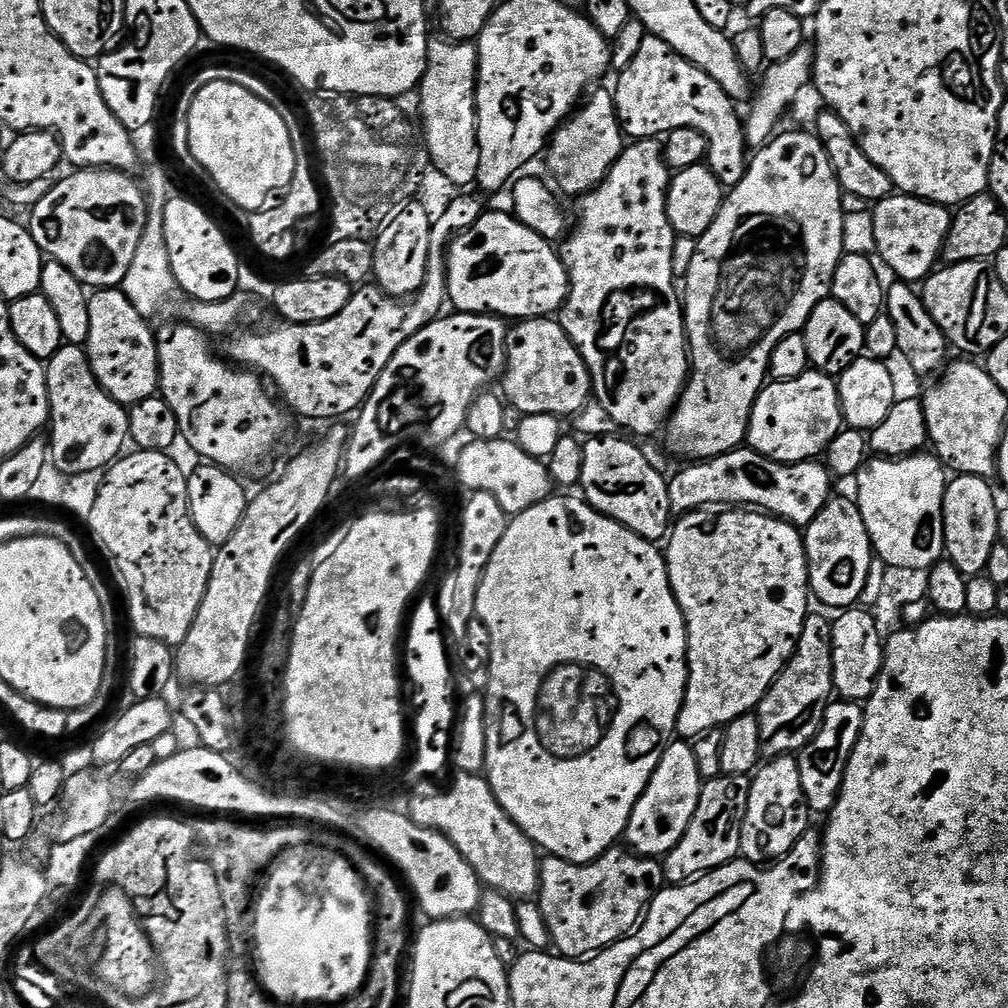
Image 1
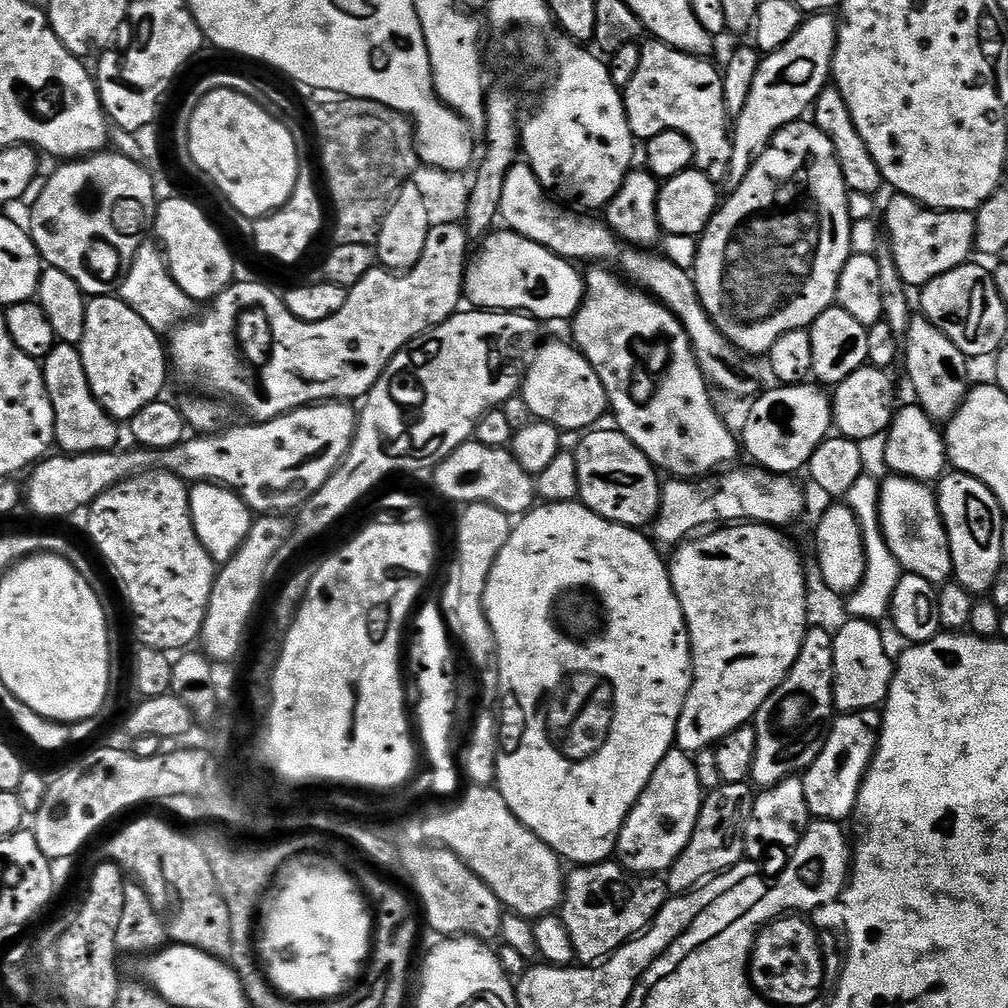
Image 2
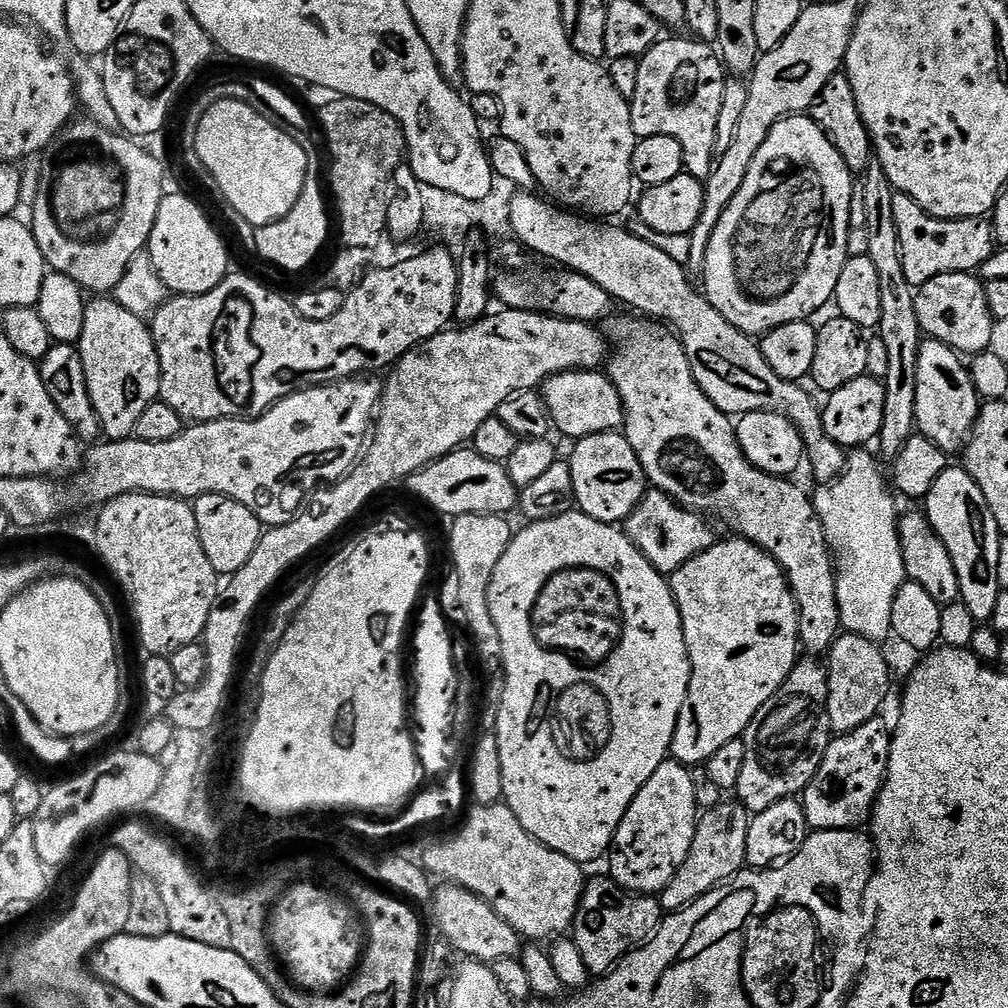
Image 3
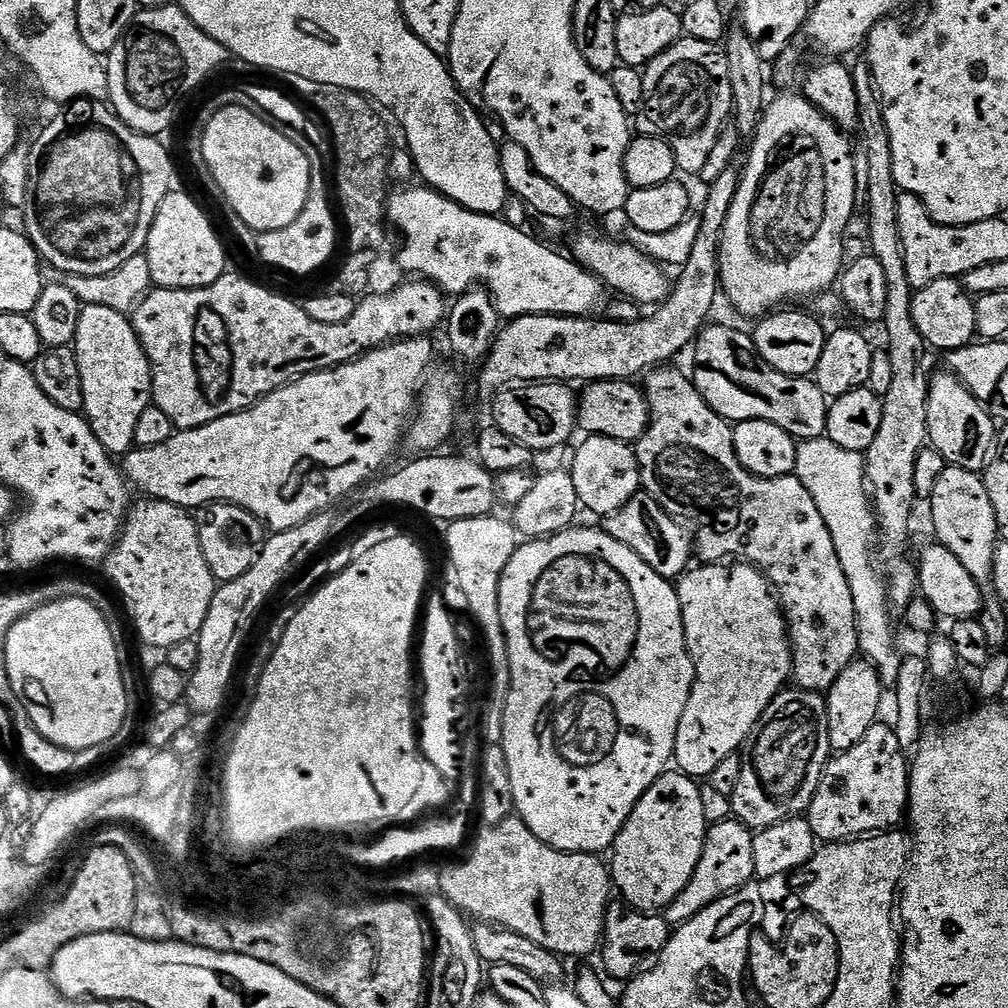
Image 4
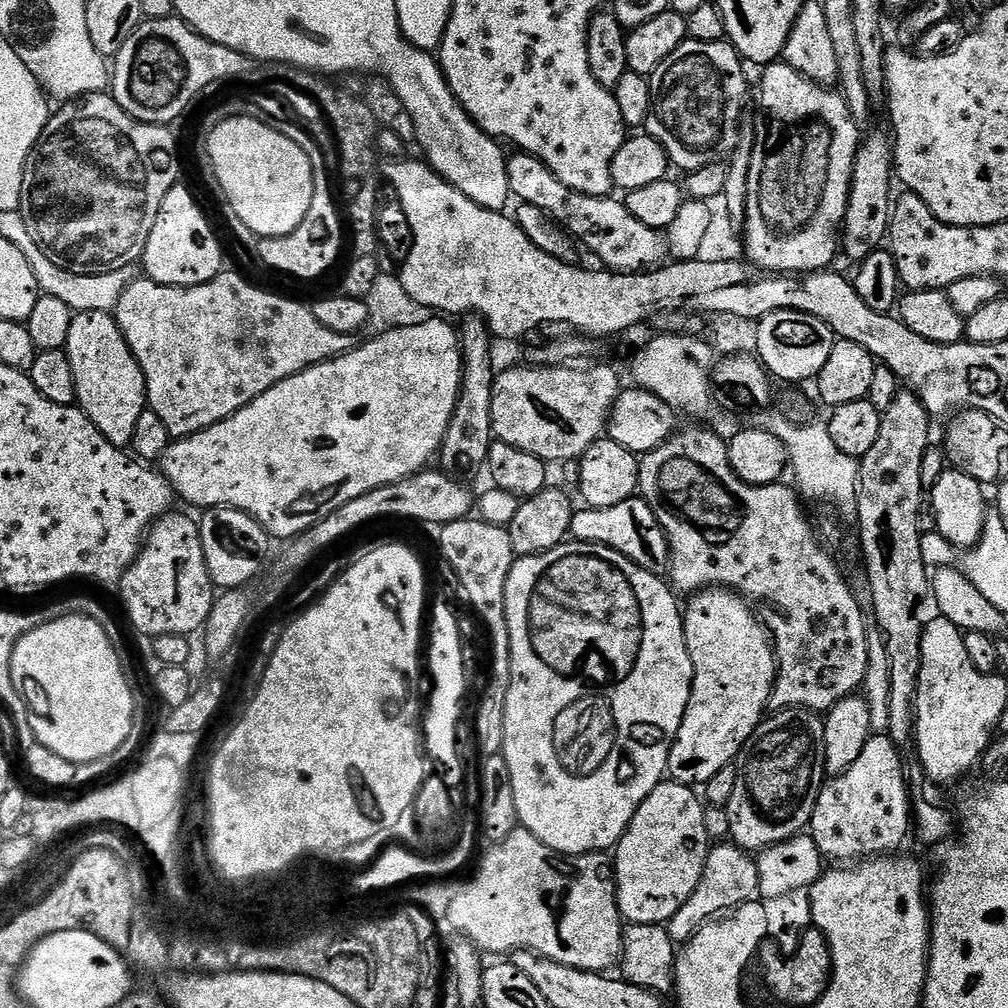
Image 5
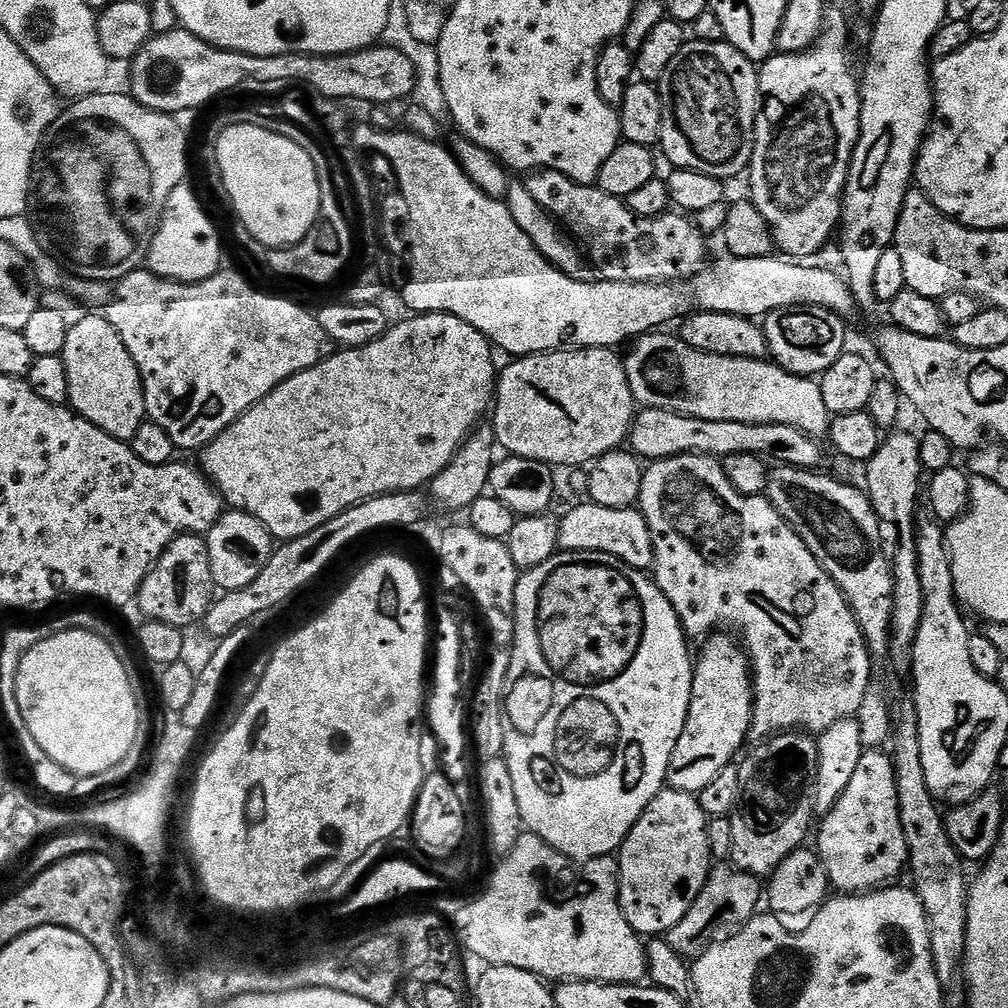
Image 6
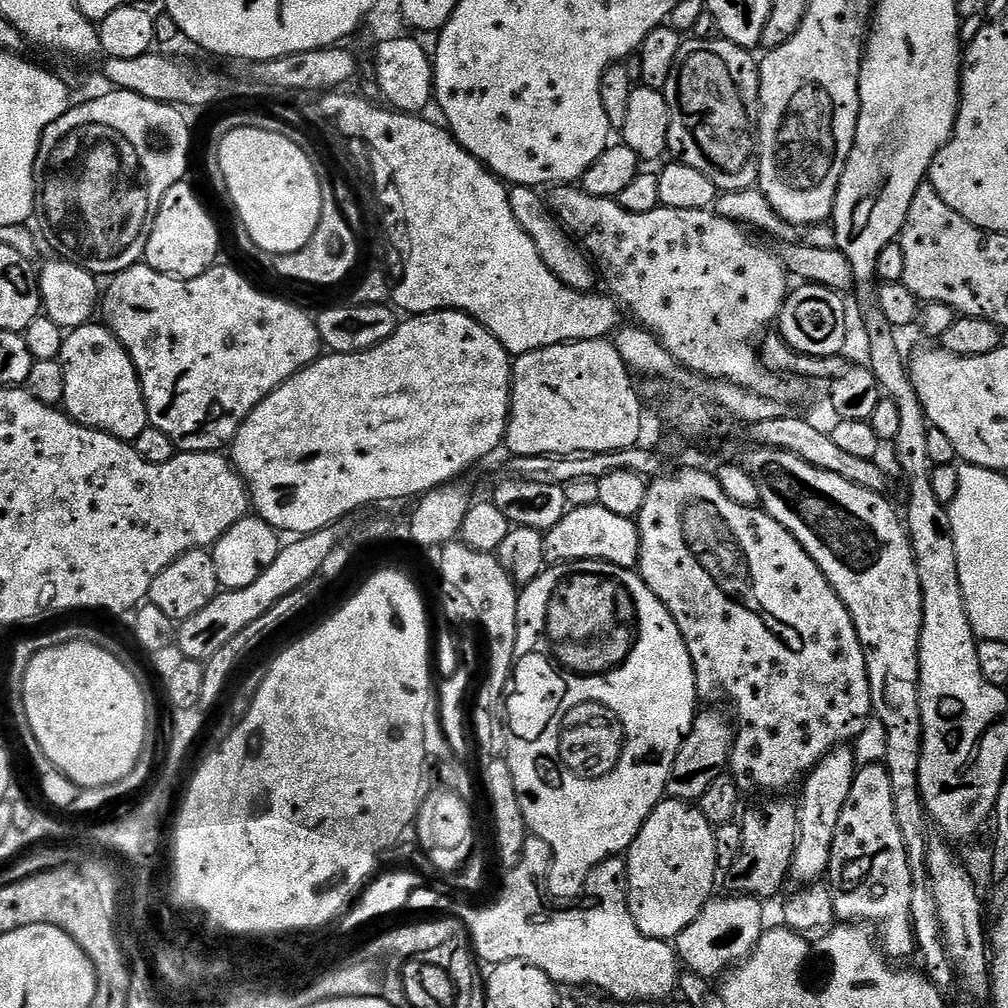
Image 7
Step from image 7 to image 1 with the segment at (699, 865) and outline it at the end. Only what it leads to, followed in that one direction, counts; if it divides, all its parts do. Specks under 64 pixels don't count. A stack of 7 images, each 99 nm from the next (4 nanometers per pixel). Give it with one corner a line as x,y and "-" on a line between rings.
683,738
673,739
630,814
627,847
638,856
667,856
674,846
678,846
682,834
686,834
686,826
690,826
690,818
694,818
694,810
698,810
701,787
702,777
691,743

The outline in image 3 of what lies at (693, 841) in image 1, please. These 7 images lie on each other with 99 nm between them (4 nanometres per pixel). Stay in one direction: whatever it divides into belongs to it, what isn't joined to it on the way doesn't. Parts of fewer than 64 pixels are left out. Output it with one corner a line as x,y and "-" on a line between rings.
721,802
718,806
707,809
697,819
694,842
690,846
690,854
682,866
678,866
678,874
674,874
671,882
659,893
660,907
671,914
698,902
710,890
728,883
737,876
746,864
746,834
750,813
739,802

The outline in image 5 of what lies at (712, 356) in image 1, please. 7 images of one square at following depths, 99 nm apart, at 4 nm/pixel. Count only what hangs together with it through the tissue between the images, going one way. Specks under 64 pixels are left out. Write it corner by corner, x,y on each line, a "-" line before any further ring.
777,62
767,65
760,76
760,112
764,117
756,124
756,145
752,151
750,162
750,178
748,179
748,201
746,202
746,218
742,235
744,248
748,251
747,263
764,269
769,274
799,274
802,272
819,272
827,269
838,251
842,240
844,215
848,212
848,195
852,189
852,168
856,165
856,151
862,143
862,130
854,122
843,96
831,87
815,84
810,78
798,74
789,64

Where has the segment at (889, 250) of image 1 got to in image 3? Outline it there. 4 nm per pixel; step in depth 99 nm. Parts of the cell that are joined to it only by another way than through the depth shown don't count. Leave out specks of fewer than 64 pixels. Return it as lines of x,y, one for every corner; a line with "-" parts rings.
896,192
894,198
894,222
898,225
898,242
902,246
906,282
910,282
913,289
930,282
930,278
938,278
938,274
975,273
998,248
991,219
971,216
965,220
939,220
922,210
914,198
901,192

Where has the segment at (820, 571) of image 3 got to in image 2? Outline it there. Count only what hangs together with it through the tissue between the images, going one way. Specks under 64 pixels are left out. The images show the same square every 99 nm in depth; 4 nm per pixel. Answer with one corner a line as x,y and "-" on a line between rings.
607,267
589,268
592,269
584,276
584,301
570,321
571,339
590,366
594,366
598,378
602,378
611,415
616,415
615,427
646,454
656,469
661,473
668,472
664,474
677,480
697,481
731,465
735,461
732,459
736,456
736,448
738,452
737,433
735,436
728,429
727,422
712,405
709,381
696,361
695,350
679,317
648,292
633,286
616,272
617,277
607,272

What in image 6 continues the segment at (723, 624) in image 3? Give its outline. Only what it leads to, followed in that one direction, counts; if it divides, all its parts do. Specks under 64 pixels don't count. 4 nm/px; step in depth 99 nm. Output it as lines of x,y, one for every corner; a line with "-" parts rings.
713,634
703,644
704,649
700,656
698,652
692,669
692,697
690,710
686,714
686,726
682,726
682,738
678,738
674,754
670,754
666,781
667,787
693,794
699,794
707,784
714,782
718,770
733,763
741,755
740,747
744,739
749,739
752,730
752,665
748,663
747,652
728,634

